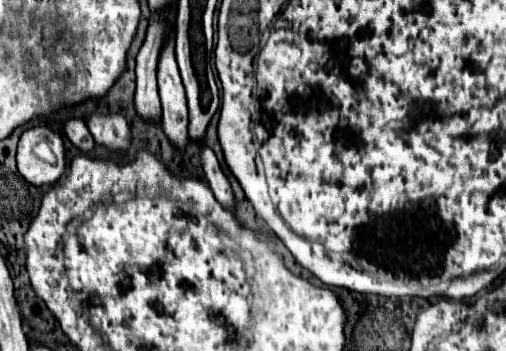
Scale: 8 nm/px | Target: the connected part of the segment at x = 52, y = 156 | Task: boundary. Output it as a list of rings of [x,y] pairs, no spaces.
[[[46,125],[26,129],[18,141],[18,171],[32,185],[56,183],[66,167],[60,133]]]

